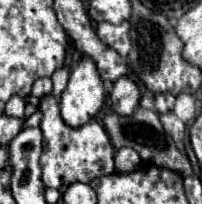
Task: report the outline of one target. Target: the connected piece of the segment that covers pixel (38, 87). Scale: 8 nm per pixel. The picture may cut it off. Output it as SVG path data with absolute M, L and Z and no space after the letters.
M43 77L43 79L37 79L37 81L33 83L31 95L33 95L33 97L43 97L43 95L47 95L51 89L53 89L53 83L49 83L49 79Z

